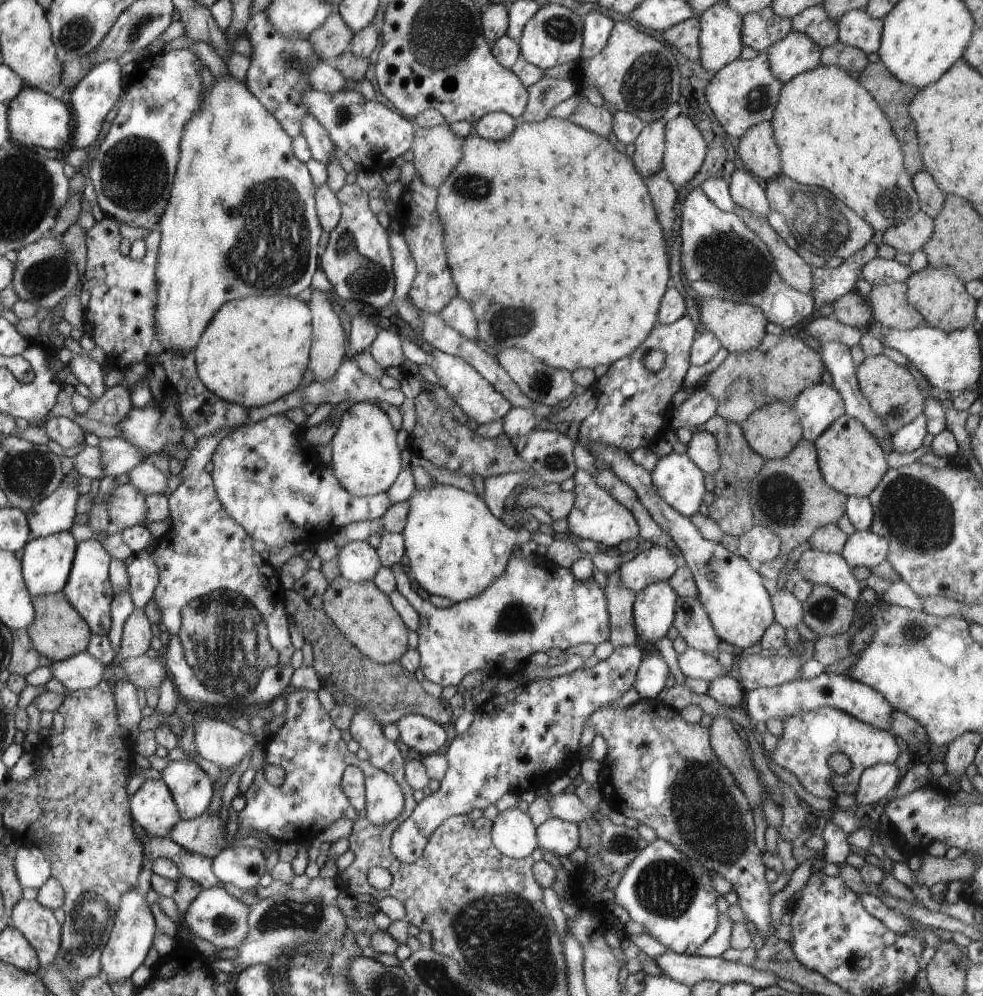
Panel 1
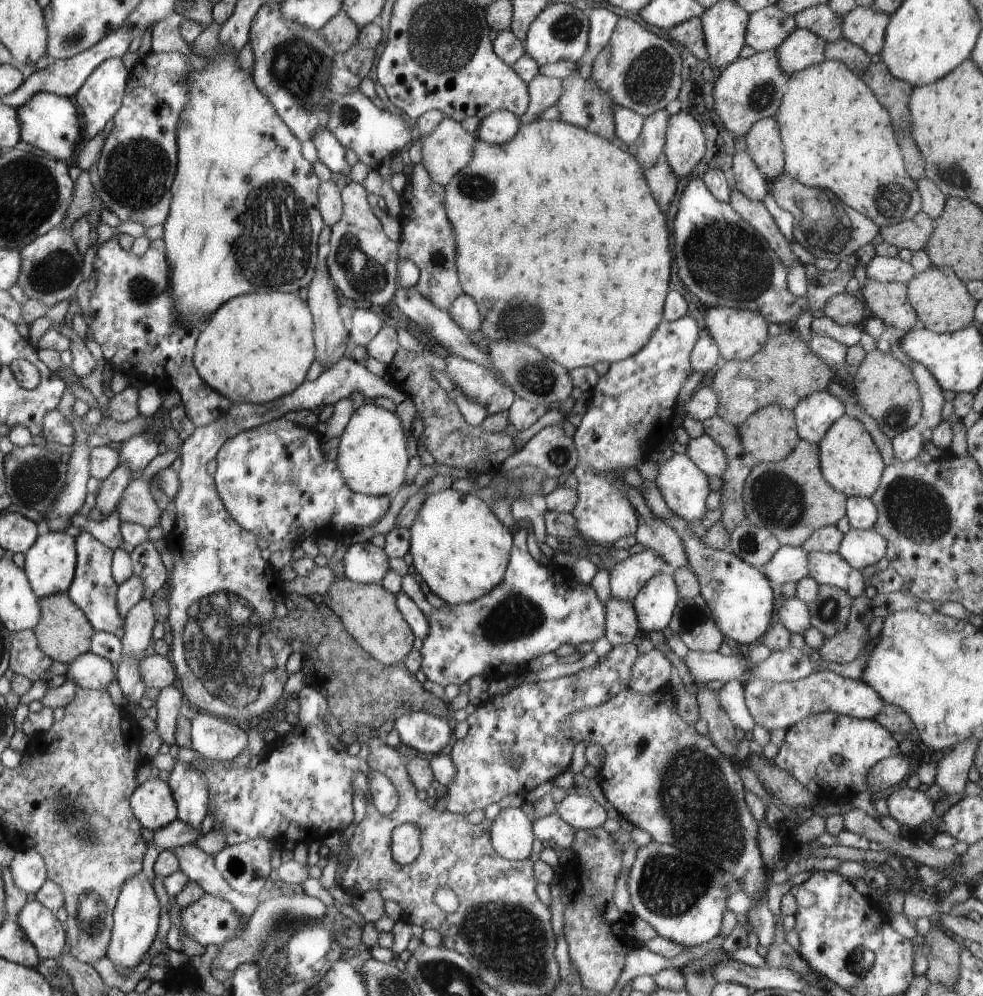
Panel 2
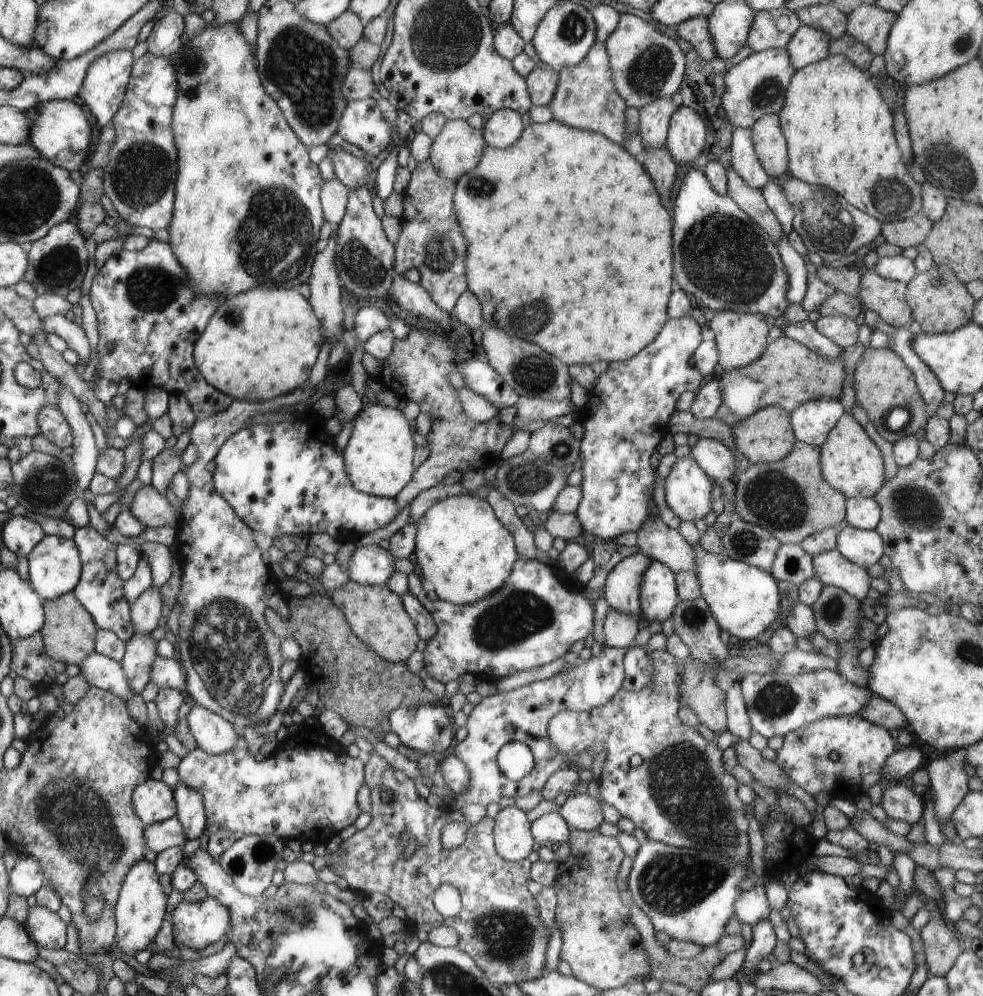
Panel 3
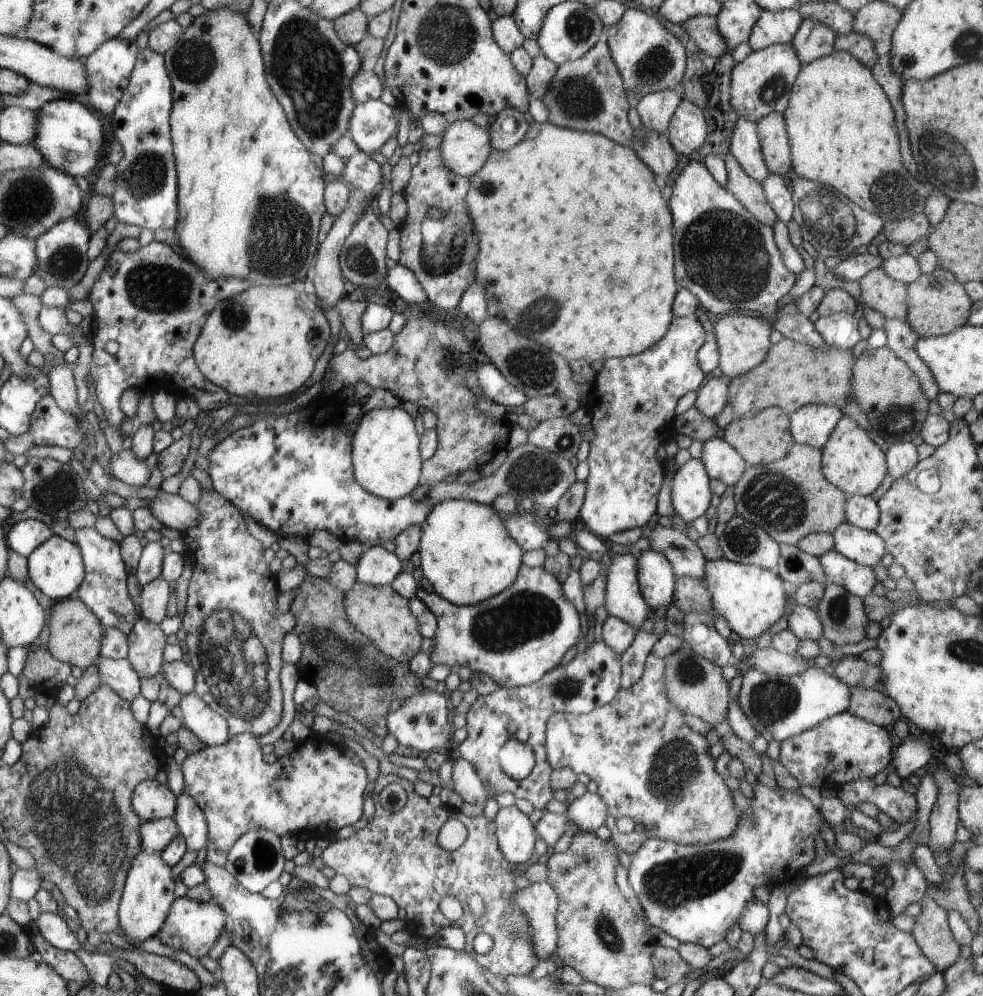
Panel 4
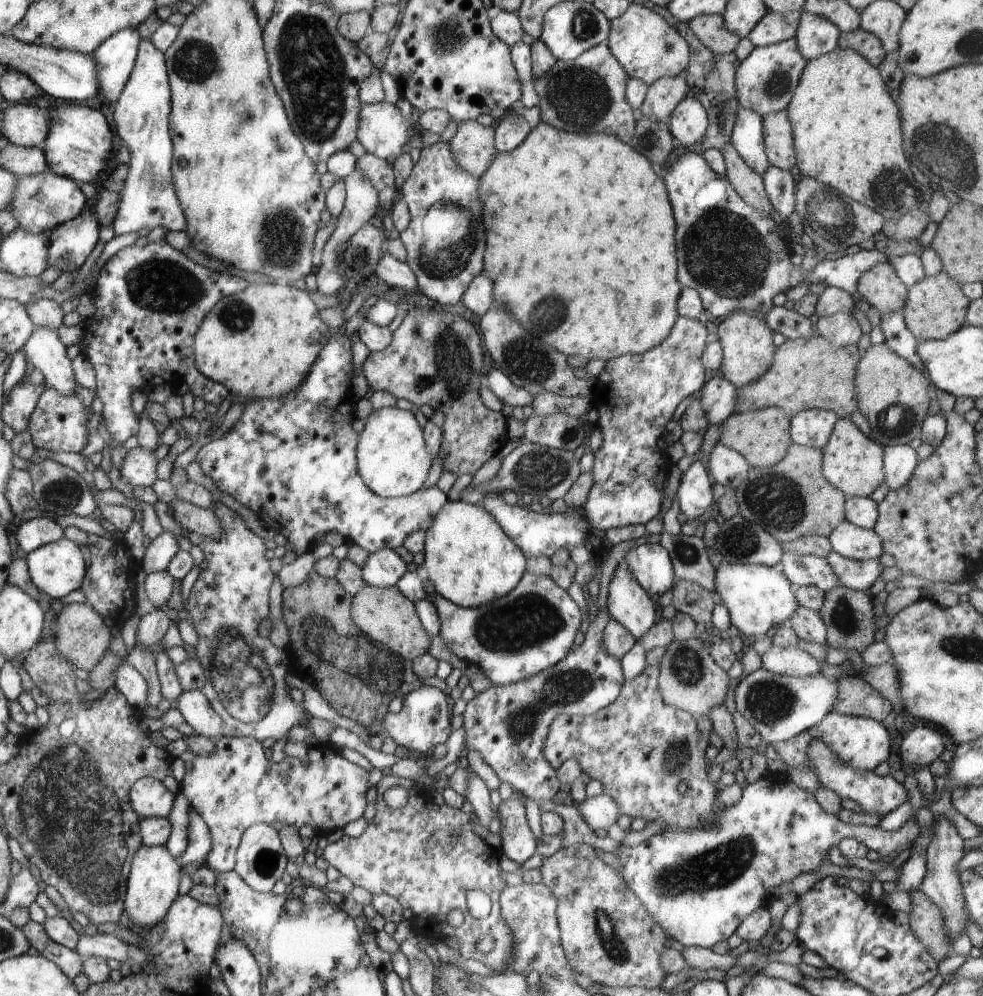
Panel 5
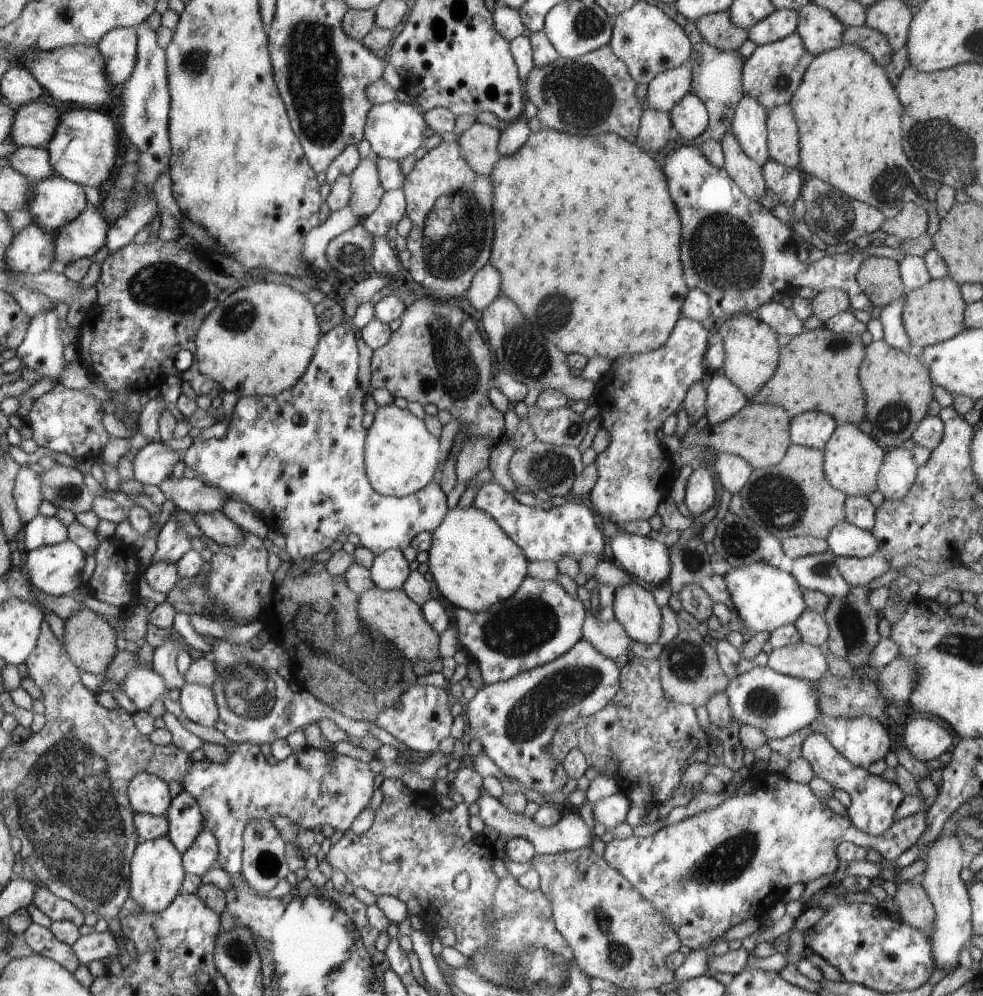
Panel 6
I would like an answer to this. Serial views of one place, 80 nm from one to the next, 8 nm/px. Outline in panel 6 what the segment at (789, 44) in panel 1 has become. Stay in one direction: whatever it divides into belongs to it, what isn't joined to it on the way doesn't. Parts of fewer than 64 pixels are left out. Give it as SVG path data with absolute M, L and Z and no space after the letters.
M810 2L806 6L802 6L798 14L796 33L802 39L804 48L814 57L838 48L844 43L842 35L844 34L845 26L829 10L819 9L818 6Z

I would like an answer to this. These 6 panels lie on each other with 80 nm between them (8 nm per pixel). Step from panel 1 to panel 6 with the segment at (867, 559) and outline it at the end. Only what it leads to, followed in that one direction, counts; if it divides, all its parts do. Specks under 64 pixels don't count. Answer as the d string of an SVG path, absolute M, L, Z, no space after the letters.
M845 520L838 522L827 536L830 552L836 557L871 557L879 551L879 542L871 531L862 530Z

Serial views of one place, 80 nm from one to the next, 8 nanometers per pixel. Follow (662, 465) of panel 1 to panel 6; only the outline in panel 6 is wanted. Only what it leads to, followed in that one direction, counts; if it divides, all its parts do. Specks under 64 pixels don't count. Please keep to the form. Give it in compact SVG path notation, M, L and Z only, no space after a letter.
M695 465L695 469L688 479L683 499L686 508L691 515L698 517L714 504L715 498L716 482L714 482L712 474L705 466Z

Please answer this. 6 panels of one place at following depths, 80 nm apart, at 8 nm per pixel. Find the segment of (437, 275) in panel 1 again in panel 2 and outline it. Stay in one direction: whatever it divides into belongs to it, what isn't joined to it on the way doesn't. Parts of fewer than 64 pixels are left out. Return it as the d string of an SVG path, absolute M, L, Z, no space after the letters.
M424 164L414 165L408 186L401 197L402 209L398 218L402 226L401 240L398 242L397 260L406 258L414 262L420 270L420 280L415 288L441 310L448 311L463 294L461 279L458 278L458 240L453 223L446 210L446 186L440 186L432 179Z

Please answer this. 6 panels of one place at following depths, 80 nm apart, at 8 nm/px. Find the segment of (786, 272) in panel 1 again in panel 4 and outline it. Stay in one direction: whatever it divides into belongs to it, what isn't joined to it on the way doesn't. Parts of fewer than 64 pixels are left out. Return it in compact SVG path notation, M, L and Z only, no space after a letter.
M729 152L723 156L727 168L726 188L742 203L754 218L766 226L774 228L777 221L774 209L767 202L762 185L750 178Z

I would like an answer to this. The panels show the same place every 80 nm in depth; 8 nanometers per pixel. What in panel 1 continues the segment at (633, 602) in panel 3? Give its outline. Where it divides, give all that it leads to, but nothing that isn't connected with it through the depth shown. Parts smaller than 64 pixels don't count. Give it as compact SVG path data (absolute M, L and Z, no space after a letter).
M654 545L620 565L618 570L621 583L636 594L648 585L668 583L682 563L681 558L677 558L667 546Z

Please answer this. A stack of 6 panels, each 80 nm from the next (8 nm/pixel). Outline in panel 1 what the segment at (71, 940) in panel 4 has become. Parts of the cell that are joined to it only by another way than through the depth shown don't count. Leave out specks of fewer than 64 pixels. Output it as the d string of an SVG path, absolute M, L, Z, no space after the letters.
M22 899L12 909L12 927L21 931L37 951L40 969L44 970L55 961L60 950L63 932L52 909L34 899Z

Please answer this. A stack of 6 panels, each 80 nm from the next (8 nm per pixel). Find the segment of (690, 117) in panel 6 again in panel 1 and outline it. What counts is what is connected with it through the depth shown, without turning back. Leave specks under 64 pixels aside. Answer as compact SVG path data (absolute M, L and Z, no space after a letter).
M678 115L674 120L665 123L665 151L663 154L664 176L679 191L682 186L686 186L688 182L700 172L700 167L704 162L707 153L707 144L698 127L687 116Z

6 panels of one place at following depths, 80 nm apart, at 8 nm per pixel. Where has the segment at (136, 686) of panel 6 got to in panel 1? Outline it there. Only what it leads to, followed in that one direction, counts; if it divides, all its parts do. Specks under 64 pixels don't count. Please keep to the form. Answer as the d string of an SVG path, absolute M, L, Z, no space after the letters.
M87 652L78 653L68 660L54 662L50 666L52 678L61 682L68 692L96 688L102 680L106 680L106 664L96 660Z

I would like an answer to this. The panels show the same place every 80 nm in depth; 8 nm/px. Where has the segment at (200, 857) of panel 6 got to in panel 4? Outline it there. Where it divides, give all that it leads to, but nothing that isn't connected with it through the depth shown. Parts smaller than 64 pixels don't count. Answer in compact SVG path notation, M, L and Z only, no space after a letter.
M186 791L177 795L175 821L189 850L200 850L208 840L208 820L197 800Z

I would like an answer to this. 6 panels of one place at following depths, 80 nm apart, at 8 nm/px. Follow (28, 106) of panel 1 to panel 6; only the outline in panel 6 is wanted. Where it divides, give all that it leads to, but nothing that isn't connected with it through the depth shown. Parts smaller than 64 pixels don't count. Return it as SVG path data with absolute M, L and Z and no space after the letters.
M68 109L60 114L57 130L50 139L46 150L52 159L56 175L82 186L99 186L108 178L108 172L114 168L118 132L112 120L102 112L92 110Z

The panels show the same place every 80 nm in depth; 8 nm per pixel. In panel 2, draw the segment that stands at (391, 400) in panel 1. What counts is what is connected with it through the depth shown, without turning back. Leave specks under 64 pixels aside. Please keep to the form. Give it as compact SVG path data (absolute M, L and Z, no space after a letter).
M346 354L343 358L340 358L330 370L326 370L324 373L320 374L314 382L306 381L303 385L301 385L297 390L294 390L294 393L288 394L286 397L278 398L278 400L274 400L273 402L268 402L268 404L251 404L246 402L236 402L233 406L230 406L230 410L224 414L224 416L220 416L218 420L214 420L214 422L210 422L208 426L198 426L198 428L194 428L194 434L192 434L191 438L184 441L184 444L181 446L180 457L179 459L182 461L182 468L180 468L178 473L178 479L180 482L180 490L178 490L178 494L174 496L171 500L174 502L174 510L176 510L176 518L173 523L168 525L168 530L166 533L166 541L168 542L169 550L172 552L172 558L174 558L174 570L170 572L168 575L168 580L166 580L165 584L168 586L168 606L170 606L170 614L168 614L167 624L172 625L170 628L170 633L172 633L172 646L170 646L170 656L167 658L172 662L174 669L176 670L177 677L177 685L181 690L182 695L192 706L196 706L198 710L206 710L212 715L216 715L218 717L224 716L224 718L234 718L234 721L240 726L250 726L258 721L262 721L266 717L270 716L270 714L280 707L282 701L281 697L285 691L285 683L288 680L289 675L286 672L285 664L290 658L290 655L293 654L292 648L290 648L290 642L286 642L284 638L280 638L280 636L275 635L273 633L273 628L270 628L270 618L284 618L289 614L289 610L286 606L284 606L284 596L282 596L282 588L278 586L278 582L284 582L283 580L278 580L280 578L280 574L276 572L275 568L272 568L271 564L258 564L258 562L266 562L262 556L260 556L260 548L256 546L256 536L245 530L244 527L241 526L240 523L237 522L236 519L230 515L230 512L226 510L225 503L222 502L221 496L218 495L217 486L215 481L213 480L213 476L208 474L207 464L211 460L217 457L218 452L222 449L224 442L229 440L230 438L236 436L240 432L251 430L261 426L262 424L271 422L272 420L280 420L284 417L288 412L305 410L305 409L319 409L320 406L327 405L335 405L336 402L342 400L342 398L348 398L351 394L356 390L356 392L360 392L366 401L373 400L375 398L389 398L394 402L395 405L399 405L404 402L409 396L406 396L402 390L398 390L397 387L393 387L384 381L384 377L379 377L378 375L372 374L372 372L368 372L365 366L362 364L358 364L355 362L353 358L351 358L348 354Z

